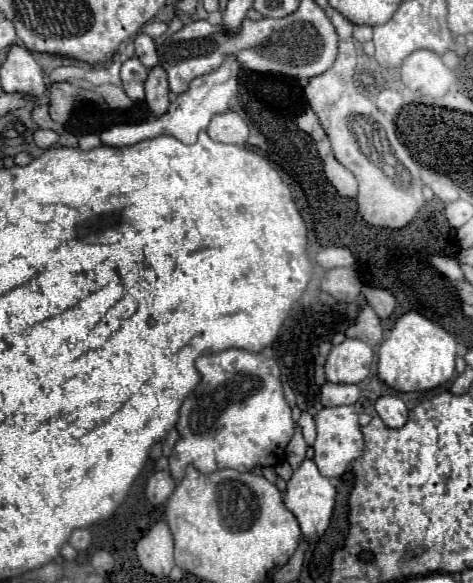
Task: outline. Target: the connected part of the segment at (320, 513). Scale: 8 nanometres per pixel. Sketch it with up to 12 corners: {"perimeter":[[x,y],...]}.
{"perimeter":[[304,459],[288,481],[286,507],[302,537],[330,525],[336,487]]}

